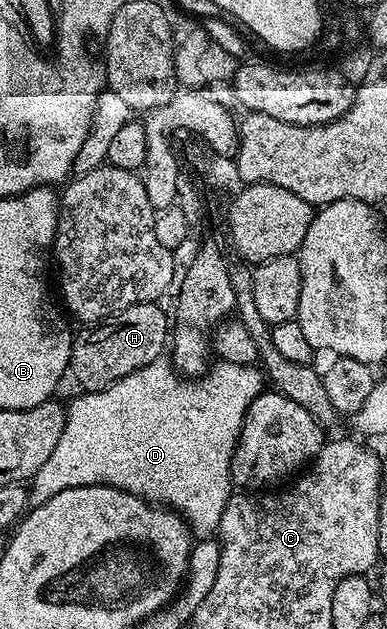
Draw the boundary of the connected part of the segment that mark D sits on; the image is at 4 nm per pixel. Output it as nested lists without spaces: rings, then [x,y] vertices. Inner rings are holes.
[[[156,362],[141,366],[105,390],[83,392],[66,405],[65,430],[61,430],[61,438],[45,466],[29,481],[27,502],[31,508],[49,502],[61,490],[104,484],[178,512],[196,537],[211,538],[218,533],[221,514],[233,495],[231,459],[235,443],[239,441],[243,419],[253,398],[264,391],[264,381],[177,378],[174,371],[163,372],[161,365]]]

